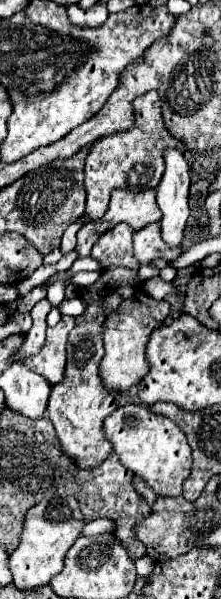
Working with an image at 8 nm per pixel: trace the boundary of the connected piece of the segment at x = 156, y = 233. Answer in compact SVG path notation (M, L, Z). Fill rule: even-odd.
M158 222L148 224L148 226L134 232L134 258L138 260L138 264L146 264L146 262L156 260L156 258L172 261L178 258L181 253L179 247L168 248L162 242Z

